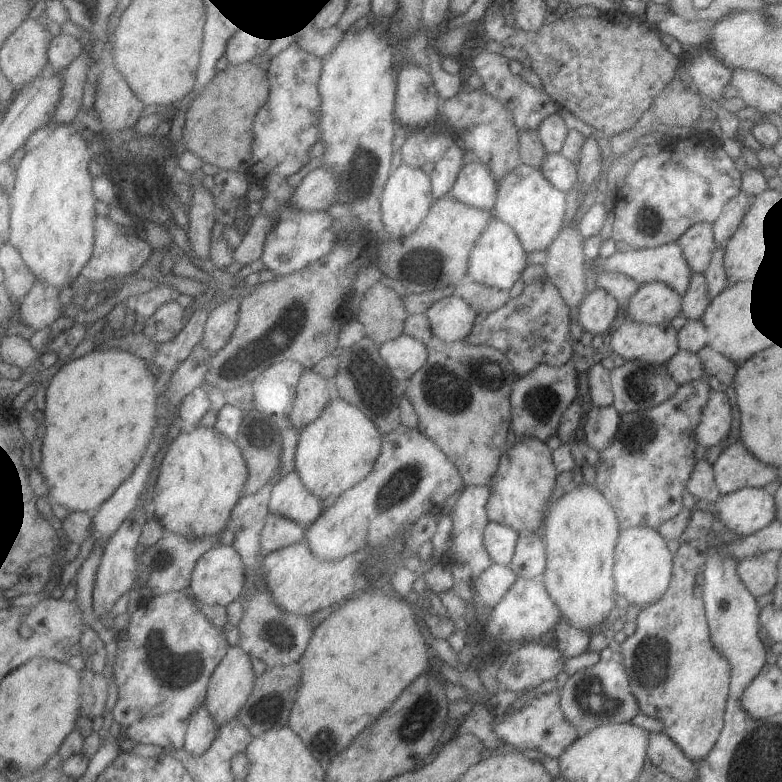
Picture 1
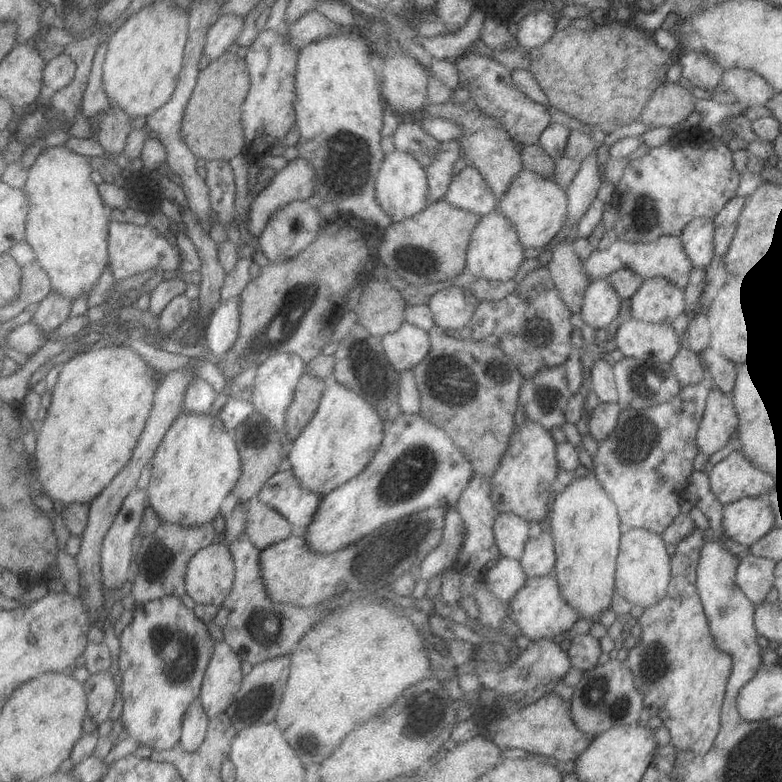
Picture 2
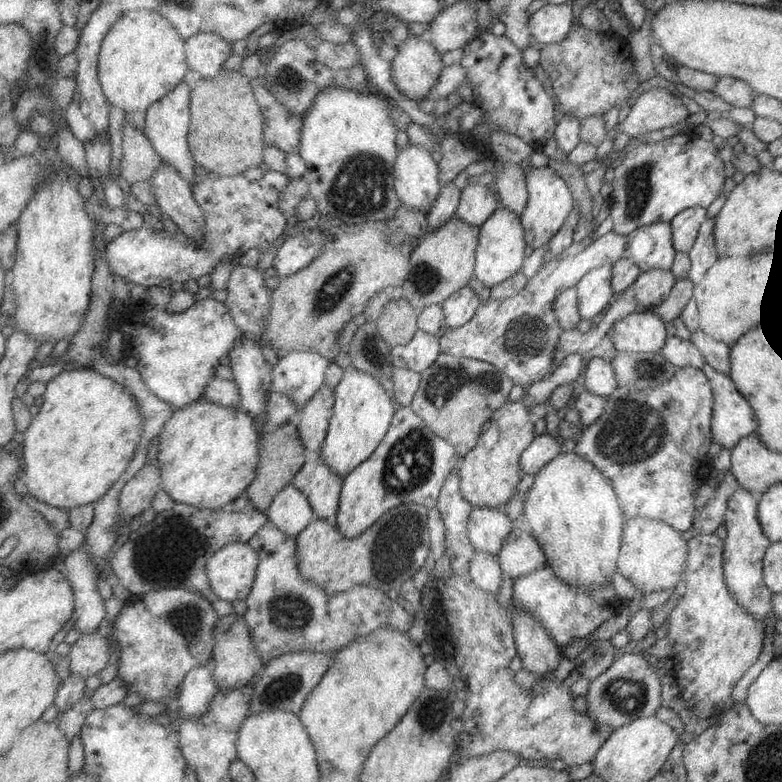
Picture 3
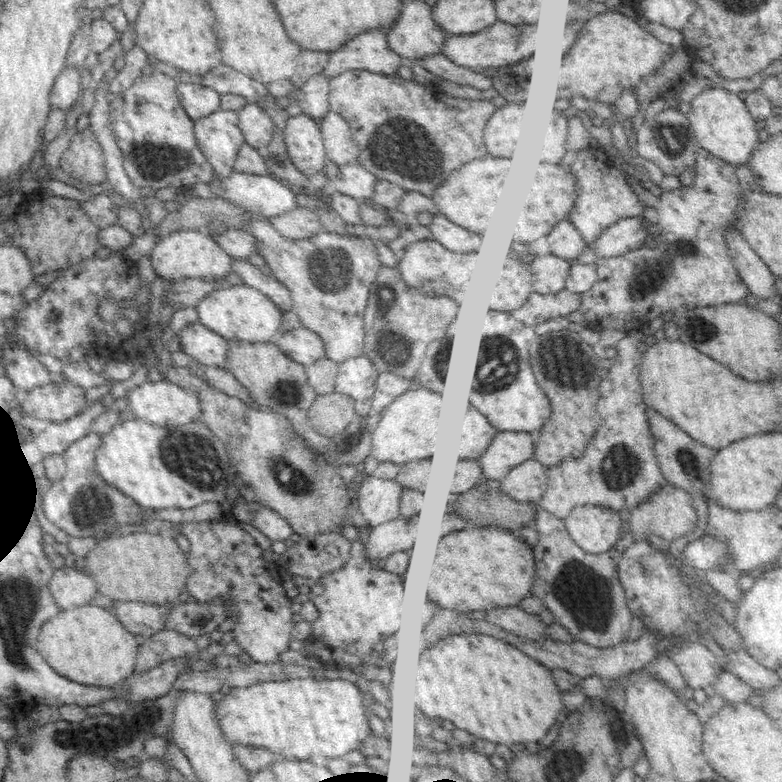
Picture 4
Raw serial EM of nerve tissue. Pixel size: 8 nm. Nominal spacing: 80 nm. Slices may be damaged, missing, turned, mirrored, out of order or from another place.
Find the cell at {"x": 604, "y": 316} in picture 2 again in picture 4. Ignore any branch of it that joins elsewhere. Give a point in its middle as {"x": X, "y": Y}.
{"x": 263, "y": 195}

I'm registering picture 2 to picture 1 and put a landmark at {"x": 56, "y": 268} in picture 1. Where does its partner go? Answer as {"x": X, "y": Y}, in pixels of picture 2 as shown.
{"x": 73, "y": 266}

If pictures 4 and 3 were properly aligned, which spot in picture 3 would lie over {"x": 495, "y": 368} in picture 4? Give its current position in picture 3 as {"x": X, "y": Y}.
{"x": 404, "y": 464}

